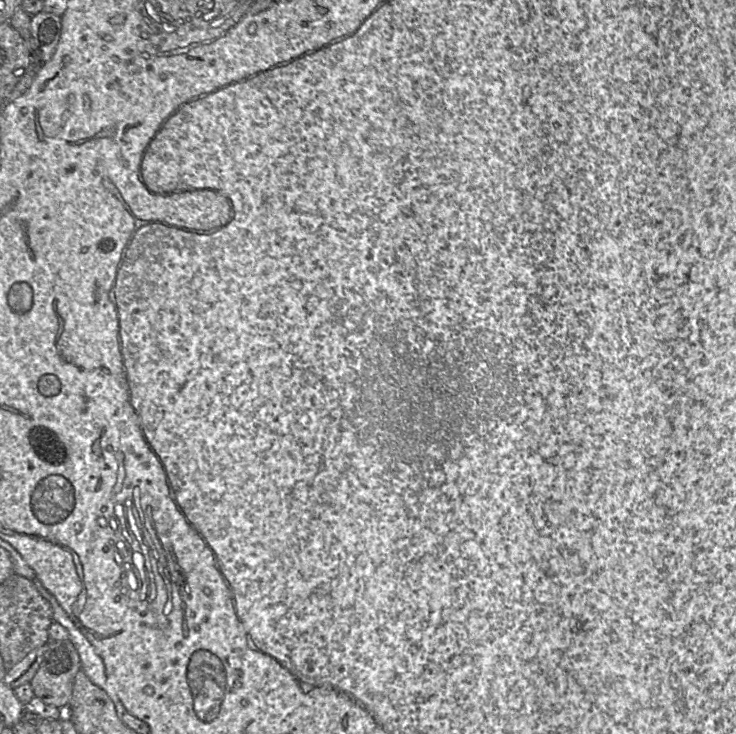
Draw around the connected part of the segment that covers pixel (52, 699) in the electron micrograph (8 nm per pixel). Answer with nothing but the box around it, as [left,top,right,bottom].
[29,638,81,709]

